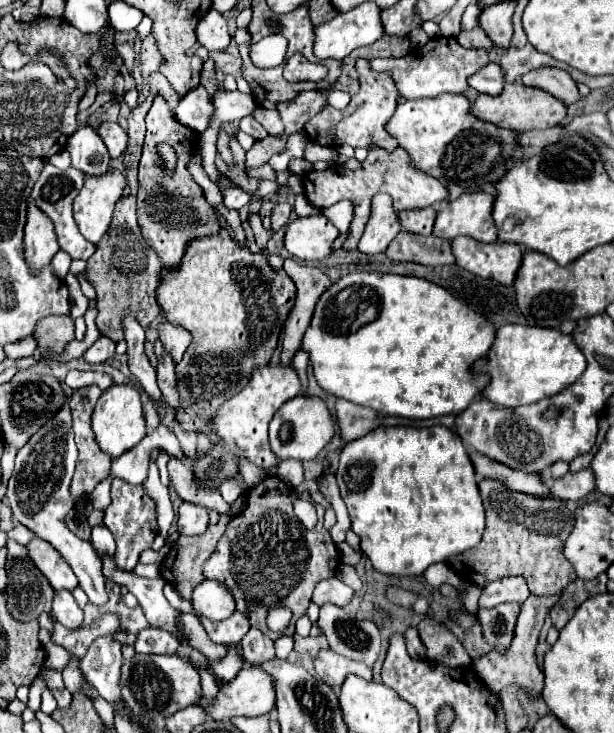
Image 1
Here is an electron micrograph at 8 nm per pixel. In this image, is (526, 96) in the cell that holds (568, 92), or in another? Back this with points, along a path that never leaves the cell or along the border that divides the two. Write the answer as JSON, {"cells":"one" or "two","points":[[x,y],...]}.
{"cells":"two","points":[[520,80],[521,84],[543,89],[546,93],[553,95],[556,99],[560,99],[561,102],[567,105]]}

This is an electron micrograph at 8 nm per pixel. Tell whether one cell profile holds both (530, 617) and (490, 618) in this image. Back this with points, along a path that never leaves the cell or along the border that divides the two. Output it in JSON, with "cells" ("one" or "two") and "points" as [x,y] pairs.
{"cells":"two","points":[[495,650],[502,652],[508,649],[508,647],[510,646],[510,643],[512,642],[514,636],[515,626],[519,614],[521,613],[521,604]]}

